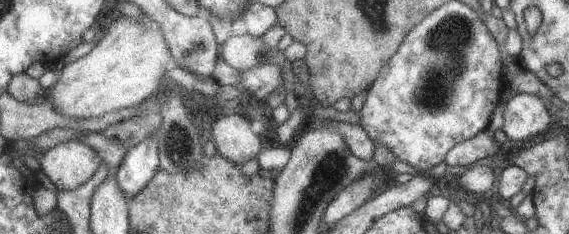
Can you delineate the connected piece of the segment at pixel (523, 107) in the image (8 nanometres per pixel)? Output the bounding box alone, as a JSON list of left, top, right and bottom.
[501,93,553,142]

